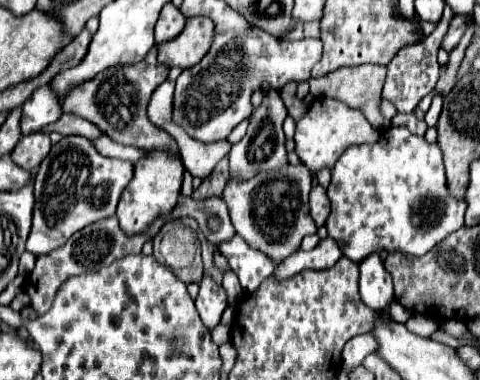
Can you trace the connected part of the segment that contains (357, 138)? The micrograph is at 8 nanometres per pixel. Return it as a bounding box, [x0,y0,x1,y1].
[295,97,379,175]

